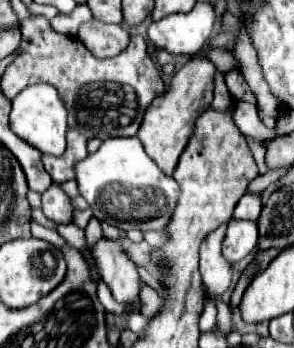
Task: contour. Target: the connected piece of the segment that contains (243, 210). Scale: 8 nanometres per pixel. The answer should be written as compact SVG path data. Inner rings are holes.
M247 193L239 199L233 217L251 217L255 221L259 213L261 213L261 197L255 193Z

